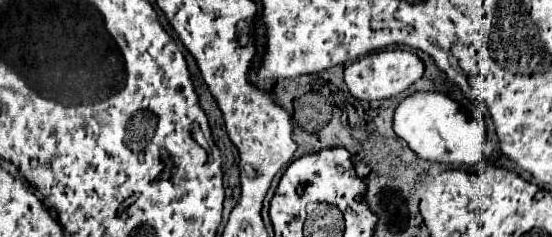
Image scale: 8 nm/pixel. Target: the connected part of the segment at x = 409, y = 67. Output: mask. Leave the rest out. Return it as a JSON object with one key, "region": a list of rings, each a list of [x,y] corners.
{"region":[[[383,49],[365,57],[359,57],[355,63],[345,67],[345,83],[355,99],[363,101],[377,101],[377,99],[389,99],[397,93],[403,93],[409,89],[417,79],[423,77],[423,63],[421,59],[411,51],[401,49]]]}

